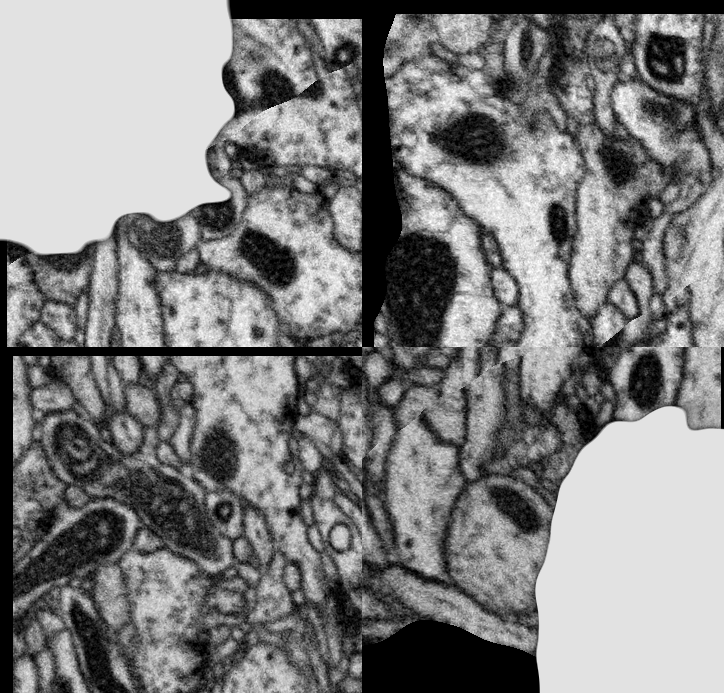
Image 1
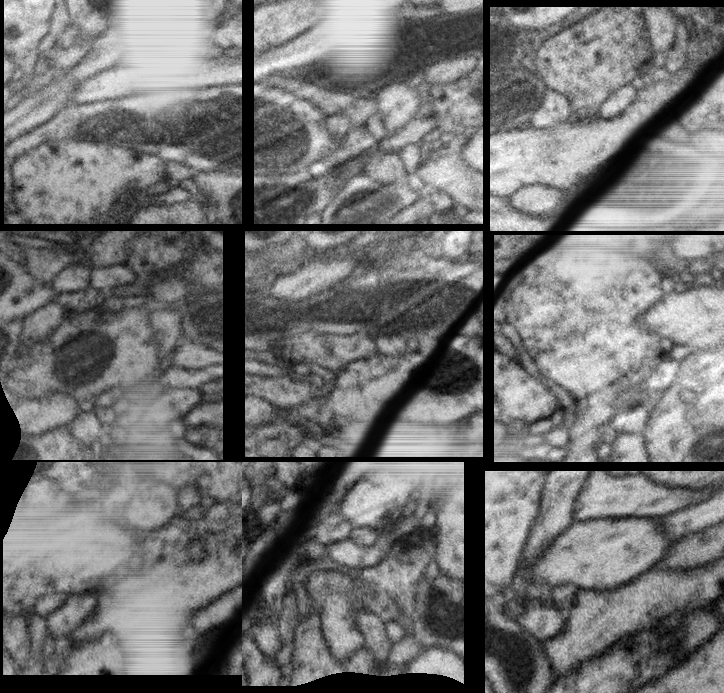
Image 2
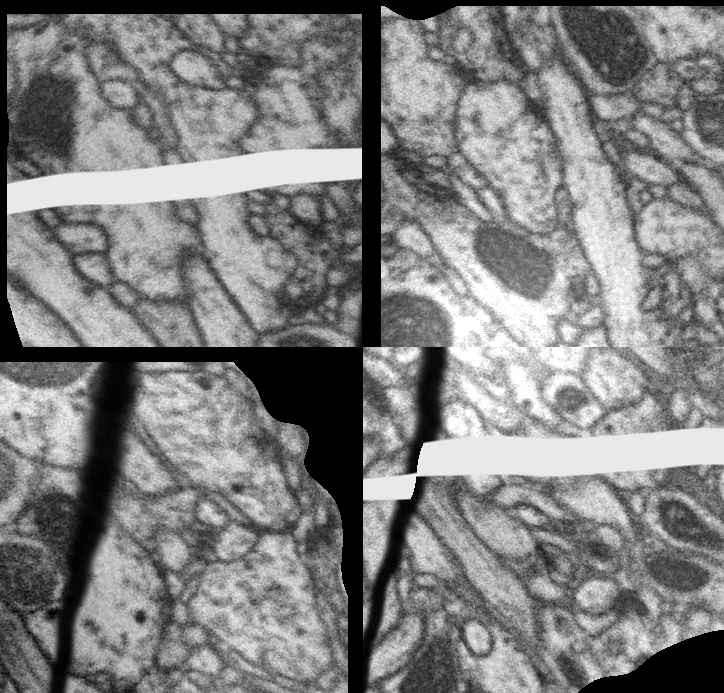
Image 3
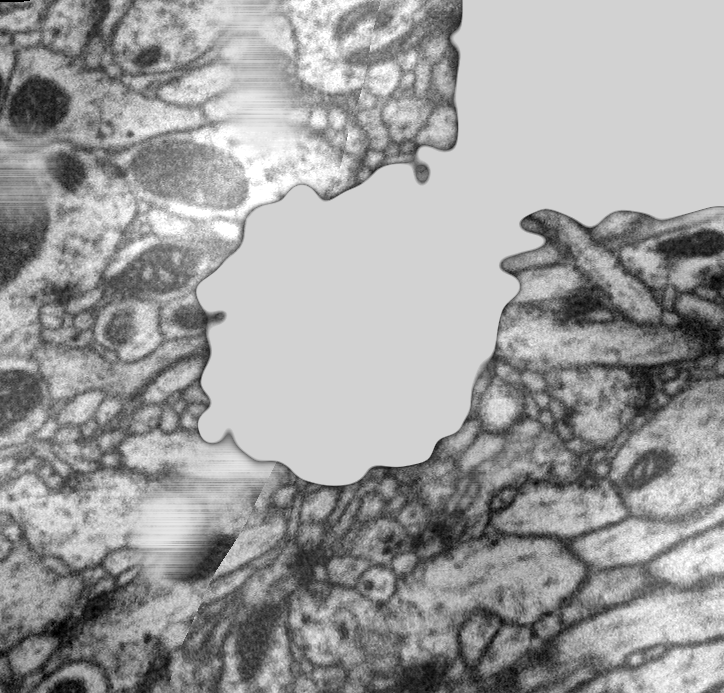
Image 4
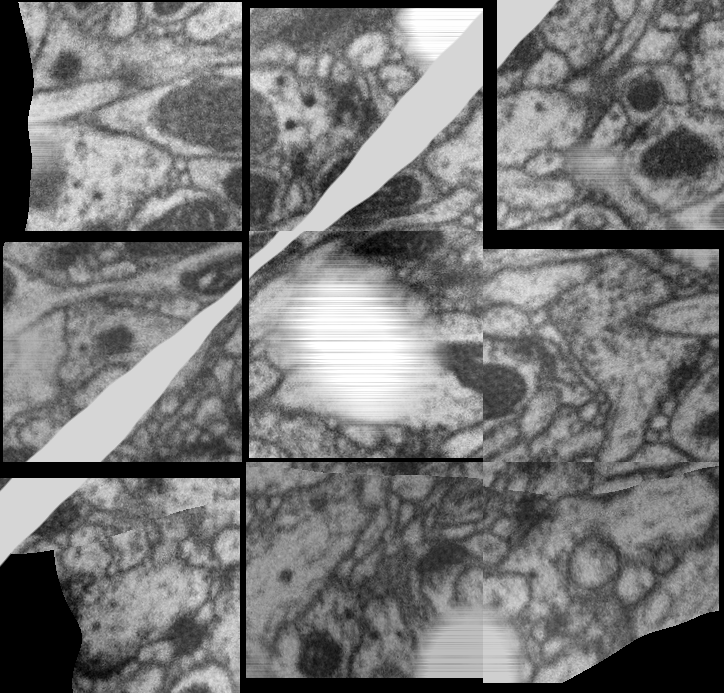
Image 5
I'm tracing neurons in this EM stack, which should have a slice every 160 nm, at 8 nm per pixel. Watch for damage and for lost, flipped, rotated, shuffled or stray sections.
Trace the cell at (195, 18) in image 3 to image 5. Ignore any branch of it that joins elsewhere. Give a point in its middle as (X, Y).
(411, 482)

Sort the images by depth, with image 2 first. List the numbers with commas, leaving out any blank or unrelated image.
2, 5, 4, 3, 1

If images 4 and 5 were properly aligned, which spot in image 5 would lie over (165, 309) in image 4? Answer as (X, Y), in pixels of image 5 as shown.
(205, 264)

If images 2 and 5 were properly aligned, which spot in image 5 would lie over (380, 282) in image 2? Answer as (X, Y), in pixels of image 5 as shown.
(396, 263)

